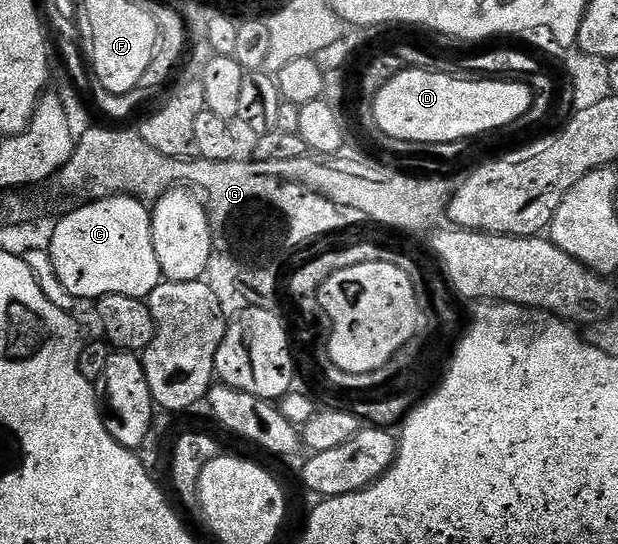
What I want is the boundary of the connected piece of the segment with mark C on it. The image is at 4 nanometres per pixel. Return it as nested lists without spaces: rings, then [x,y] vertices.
[[[109,196],[107,200],[85,204],[83,208],[61,217],[50,236],[48,251],[52,266],[56,266],[56,278],[64,282],[64,290],[68,290],[68,294],[72,294],[78,302],[97,302],[104,296],[127,296],[137,300],[149,298],[152,290],[156,290],[156,286],[164,280],[152,242],[151,215],[151,209],[135,197]]]

